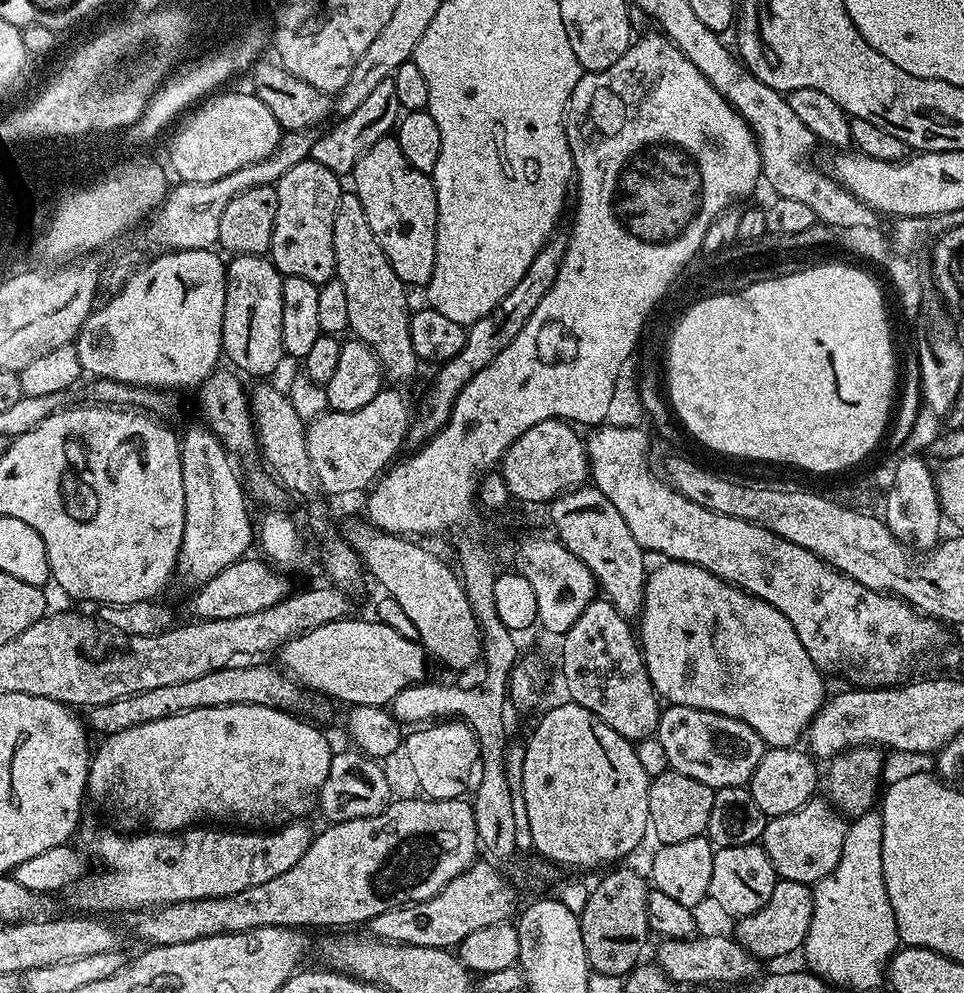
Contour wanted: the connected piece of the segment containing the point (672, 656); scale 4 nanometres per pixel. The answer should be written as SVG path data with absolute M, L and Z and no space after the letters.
M668 560L661 568L656 568L653 572L651 569L644 582L644 598L640 602L638 623L640 623L640 628L638 624L638 643L640 651L644 654L644 665L648 668L652 685L669 705L681 704L691 708L710 710L730 718L738 718L742 722L746 722L746 726L754 729L764 739L768 748L793 747L797 743L796 739L799 736L801 739L807 733L809 724L826 703L825 673L816 667L810 654L806 654L806 646L802 646L802 638L798 638L798 634L794 634L794 626L790 626L786 614L774 610L774 606L770 606L756 596L751 596L743 588L737 588L735 584L727 584L722 578L718 578L710 570L700 568L697 564L687 564L681 560Z

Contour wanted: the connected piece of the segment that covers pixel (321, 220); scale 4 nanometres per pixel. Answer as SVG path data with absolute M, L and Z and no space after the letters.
M312 159L290 166L274 187L278 194L278 214L274 218L274 234L270 259L281 276L306 278L317 286L333 279L334 262L334 210L342 191L341 177L335 176L326 166Z

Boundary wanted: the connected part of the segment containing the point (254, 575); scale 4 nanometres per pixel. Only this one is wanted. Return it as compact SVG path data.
M245 558L226 566L226 570L218 570L218 574L210 578L210 582L201 584L191 593L192 612L196 615L193 617L197 621L242 618L242 614L258 614L258 610L266 610L289 595L288 580L280 573L283 571L277 570L263 559L252 559Z

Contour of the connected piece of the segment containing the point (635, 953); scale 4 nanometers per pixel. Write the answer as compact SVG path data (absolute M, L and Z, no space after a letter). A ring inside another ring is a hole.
M616 866L608 872L588 893L588 901L578 913L582 945L588 959L588 967L597 976L625 977L641 963L644 947L648 944L650 929L644 897L650 884L632 868ZM616 868L616 869L615 869Z

